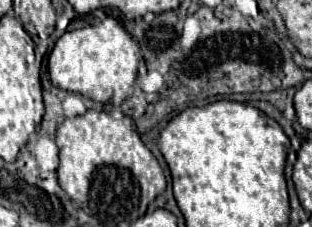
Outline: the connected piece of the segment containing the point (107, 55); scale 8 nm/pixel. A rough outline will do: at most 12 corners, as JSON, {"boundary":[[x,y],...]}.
{"boundary":[[115,18],[65,32],[51,82],[119,106],[133,94],[139,44]]}

